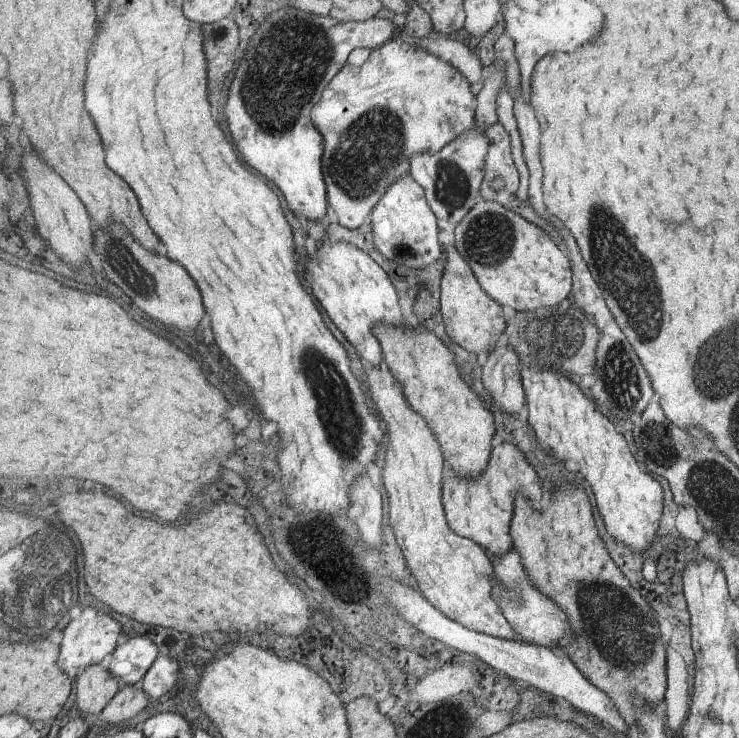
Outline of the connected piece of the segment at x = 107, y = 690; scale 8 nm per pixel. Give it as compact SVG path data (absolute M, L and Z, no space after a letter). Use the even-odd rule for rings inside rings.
M106 664L94 665L77 679L76 703L79 710L89 714L88 718L98 718L120 691L120 681L116 680Z

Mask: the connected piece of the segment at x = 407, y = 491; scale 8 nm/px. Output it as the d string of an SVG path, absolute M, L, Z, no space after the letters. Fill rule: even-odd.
M367 364L365 368L367 380L371 384L371 392L375 396L377 406L381 408L381 414L389 426L389 452L387 452L387 464L385 464L385 488L389 494L389 520L396 542L403 552L407 567L418 583L419 590L428 601L431 601L441 612L444 612L451 620L477 631L487 633L505 640L521 641L519 634L513 630L513 625L505 618L501 605L497 604L493 596L495 588L494 564L487 558L485 549L475 540L462 537L457 534L448 523L445 512L446 505L443 502L444 475L446 472L446 460L441 442L425 416L421 416L413 406L409 404L405 396L405 388L397 376L387 368L375 368L373 364Z

